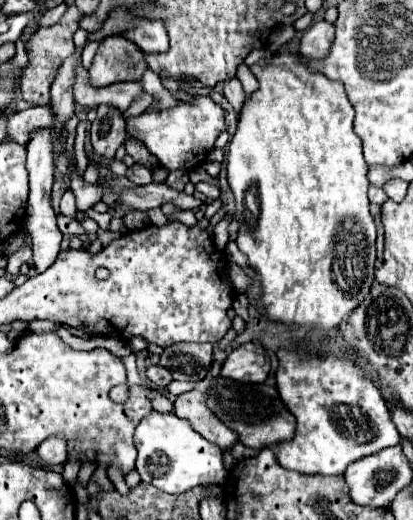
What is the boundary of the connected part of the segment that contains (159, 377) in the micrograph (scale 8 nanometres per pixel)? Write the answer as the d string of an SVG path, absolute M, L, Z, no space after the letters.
M150 365L150 367L146 369L146 377L148 377L156 387L160 387L160 389L164 389L164 387L172 381L172 375L170 375L164 367L160 367L160 365Z

